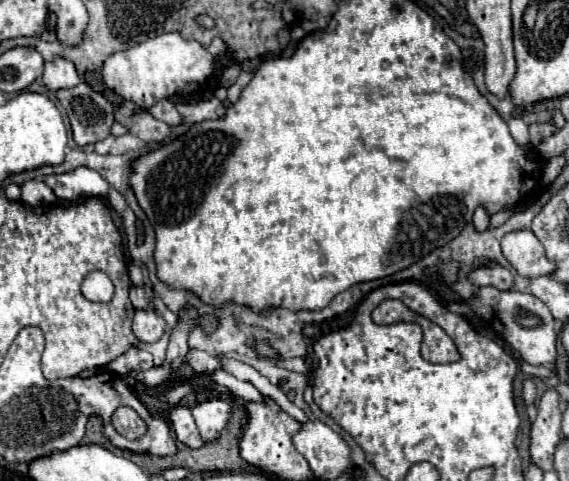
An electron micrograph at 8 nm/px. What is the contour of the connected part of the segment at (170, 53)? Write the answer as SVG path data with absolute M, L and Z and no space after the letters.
M163 33L135 47L109 55L103 63L101 75L105 85L119 97L135 103L141 109L149 109L163 97L189 95L197 91L213 73L213 65L213 57L197 41L185 41L179 33Z

